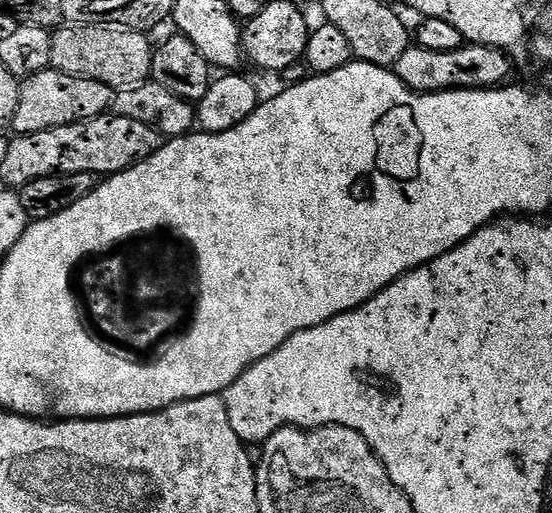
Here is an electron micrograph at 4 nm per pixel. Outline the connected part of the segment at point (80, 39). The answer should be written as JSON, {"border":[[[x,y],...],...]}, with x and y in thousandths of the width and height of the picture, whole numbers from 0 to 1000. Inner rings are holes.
{"border":[[[116,47],[94,62],[94,133],[150,156],[185,160],[207,175],[270,162],[279,86],[246,55],[197,47]]]}

